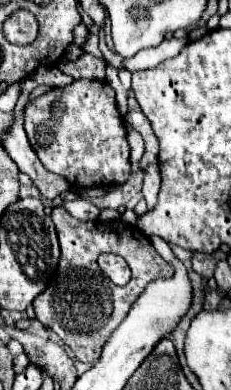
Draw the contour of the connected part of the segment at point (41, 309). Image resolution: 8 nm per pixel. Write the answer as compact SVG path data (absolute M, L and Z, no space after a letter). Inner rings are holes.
M62 205L54 207L52 221L60 239L60 263L48 289L34 299L36 319L54 329L54 333L76 353L82 363L92 363L100 357L102 345L108 341L110 333L124 321L130 305L140 297L142 289L154 279L166 279L174 275L174 269L156 253L150 239L134 225L126 225L116 219L110 223L102 221L78 221ZM100 253L116 253L126 259L132 269L132 281L118 287L102 275L96 259Z

